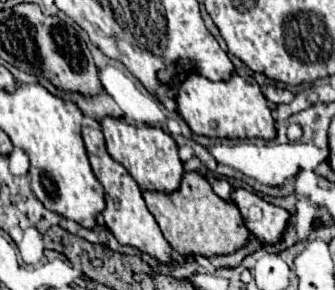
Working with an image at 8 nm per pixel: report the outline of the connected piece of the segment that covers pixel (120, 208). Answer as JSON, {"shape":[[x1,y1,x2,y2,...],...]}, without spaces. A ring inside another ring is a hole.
{"shape":[[85,126,83,128,83,140,85,140,85,148,87,148,87,156,89,156,93,174,97,176,97,180,105,188,105,208,101,214,103,214,107,228,115,234,115,238,121,244,129,244,129,246,135,246,143,252,149,252,155,258,159,258,161,262,171,262,171,256,169,256,171,248,169,248,167,240,163,238,155,218,147,210,145,200,141,196,141,188,137,186,133,176,117,160,113,160,109,156,109,152,105,150,105,140,103,140,101,130,97,126]]}

